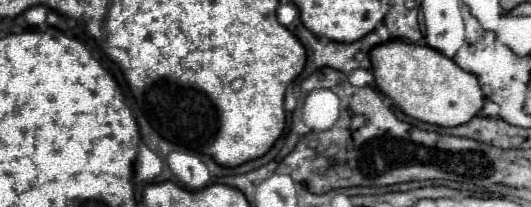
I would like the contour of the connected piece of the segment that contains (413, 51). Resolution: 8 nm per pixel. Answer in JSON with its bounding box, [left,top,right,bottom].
[369,40,485,126]

